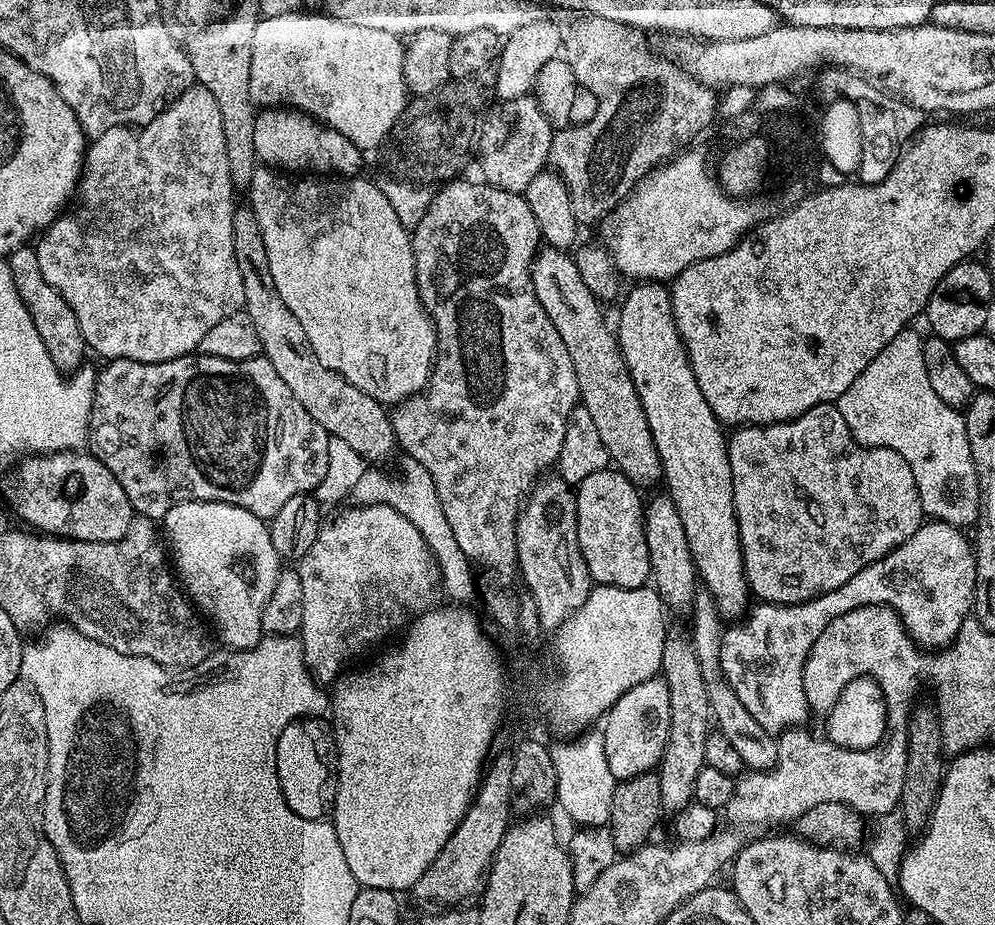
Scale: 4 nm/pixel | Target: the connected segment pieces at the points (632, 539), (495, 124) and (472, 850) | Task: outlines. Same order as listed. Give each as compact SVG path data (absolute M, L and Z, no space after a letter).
M609 466L598 470L598 474L589 474L582 482L575 485L576 517L578 518L578 546L596 584L609 584L619 588L643 588L649 583L650 550L646 550L644 533L645 501L640 501L641 489L631 484L615 467Z
M531 95L519 96L513 100L503 101L499 106L501 108L493 107L485 115L480 126L478 164L480 160L480 168L484 171L482 180L485 184L492 184L496 188L501 188L507 192L518 192L522 194L526 190L526 186L530 186L530 182L534 182L536 175L545 171L546 165L548 164L550 142L552 141L554 127Z
M508 754L495 756L491 757L490 763L485 767L476 795L464 812L462 822L454 834L450 834L446 846L442 846L438 858L430 862L426 874L422 874L422 878L418 878L418 882L410 889L411 895L416 895L420 900L429 900L432 906L460 906L471 901L468 899L483 889L494 854L510 827L508 816L513 815L510 790L512 757Z

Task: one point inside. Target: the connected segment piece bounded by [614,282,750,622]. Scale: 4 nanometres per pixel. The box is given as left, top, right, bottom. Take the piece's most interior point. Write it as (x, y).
(692, 443)

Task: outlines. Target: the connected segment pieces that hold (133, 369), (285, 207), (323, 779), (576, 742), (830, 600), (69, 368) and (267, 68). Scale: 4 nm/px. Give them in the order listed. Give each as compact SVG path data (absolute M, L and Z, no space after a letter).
M193 354L153 364L133 360L110 360L103 366L104 369L99 369L96 392L92 396L88 444L92 455L103 462L106 470L110 470L114 478L118 478L122 490L126 490L126 498L130 498L133 513L147 516L153 522L160 522L175 504L187 500L221 500L224 504L233 504L242 510L250 510L250 514L268 522L274 514L278 514L278 510L282 510L282 506L286 506L286 502L290 502L290 498L315 493L318 482L322 482L322 477L326 475L330 439L327 430L318 426L318 422L314 422L310 414L306 414L302 402L298 402L298 398L290 394L290 386L286 386L286 382L278 378L278 370L274 370L274 366L270 366L270 362L264 359L263 355L249 360L227 360L217 356Z
M257 166L246 187L247 203L258 218L258 226L262 226L262 242L266 242L266 258L270 258L270 274L274 278L274 286L278 286L282 302L290 306L290 314L294 314L294 318L302 322L302 330L306 330L306 338L310 338L310 346L314 354L318 354L318 362L342 374L346 382L358 386L358 390L362 390L379 404L395 406L428 387L432 365L436 362L436 325L428 317L428 311L418 294L409 229L404 228L402 222L398 222L398 214L394 214L394 206L390 206L390 198L382 194L379 183L375 179L363 180L362 177L363 175L357 174L351 178L297 178L271 166Z
M308 718L290 722L290 726L282 730L278 738L276 761L278 762L278 782L290 810L294 810L294 814L302 818L325 819L336 802L338 783L336 752L320 752L318 748L312 748L312 736L308 734Z
M591 729L568 738L566 742L550 746L551 762L555 770L557 805L583 827L608 824L610 803L613 801L617 780L607 765L603 731Z
M929 519L906 542L873 564L865 564L861 572L838 590L807 600L805 604L760 602L739 622L725 627L720 642L720 665L726 682L742 698L746 710L773 734L803 725L810 716L802 686L806 658L818 634L826 630L831 620L863 604L885 604L893 608L921 648L947 648L955 640L962 622L969 619L972 592L976 588L974 544L960 532L963 531L955 524Z
M25 246L14 250L11 256L7 257L7 262L14 274L14 286L22 302L26 302L26 310L30 310L34 326L38 326L38 334L42 334L54 362L65 374L75 372L85 363L86 345L82 338L82 330L78 326L78 318L74 318L74 310L70 310L66 298L62 298L62 294L58 294L58 290L54 290L54 286L50 286L46 278L42 278L35 247Z
M280 10L277 16L265 15L254 26L254 42L250 46L250 98L256 106L283 106L294 108L298 112L306 112L328 127L338 130L338 134L346 134L350 142L354 142L362 150L379 149L387 141L394 127L408 107L410 93L404 81L404 49L405 41L394 34L386 34L386 30L369 30L363 26L354 26L351 22L342 22L327 14L319 14L314 10Z

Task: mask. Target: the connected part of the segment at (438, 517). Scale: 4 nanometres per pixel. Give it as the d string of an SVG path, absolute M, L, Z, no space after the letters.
M404 458L400 464L400 476L387 476L386 473L379 472L376 468L379 467L369 467L362 474L362 478L358 478L358 484L354 486L350 495L351 499L357 505L385 504L398 510L410 522L414 522L418 534L422 534L422 538L436 555L443 591L447 595L449 592L456 599L453 601L467 601L464 599L471 594L472 588L474 592L474 568L454 539L454 530L450 530L450 522L446 522L446 514L442 514L442 502L438 502L434 478L430 478L426 466L422 466L411 458Z

